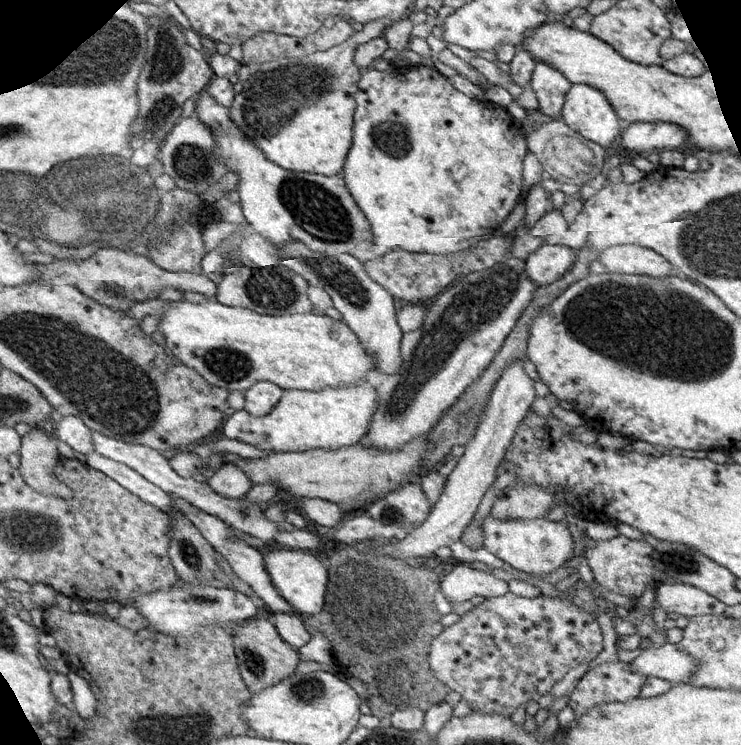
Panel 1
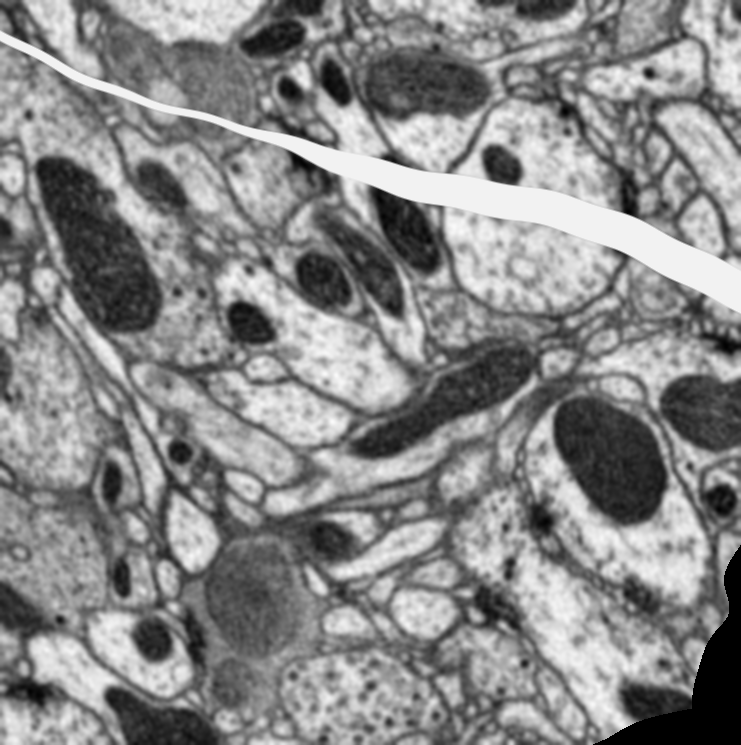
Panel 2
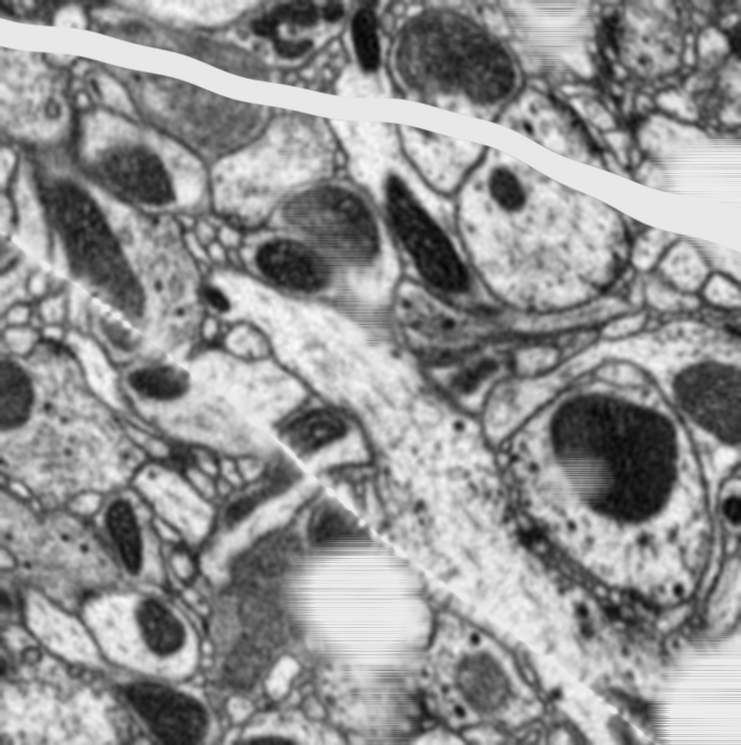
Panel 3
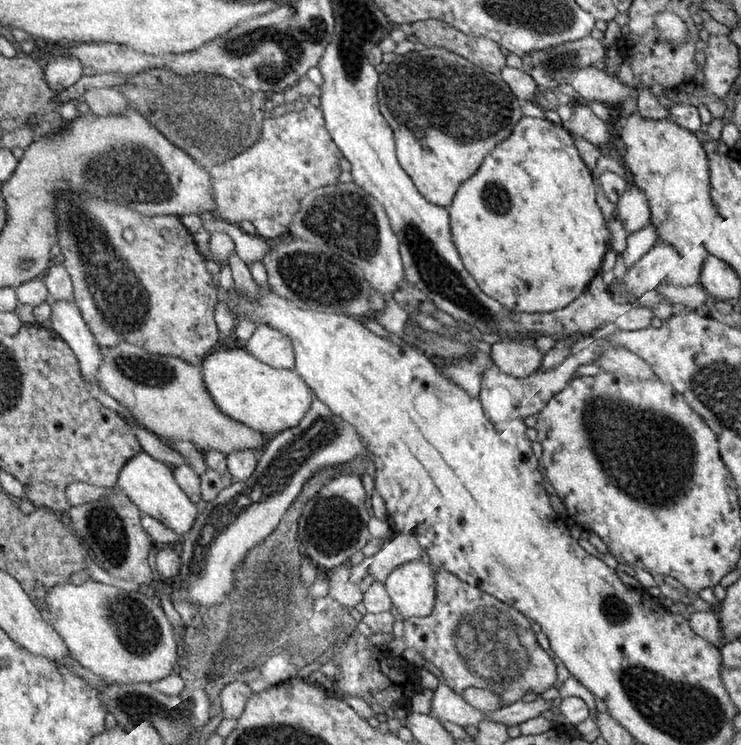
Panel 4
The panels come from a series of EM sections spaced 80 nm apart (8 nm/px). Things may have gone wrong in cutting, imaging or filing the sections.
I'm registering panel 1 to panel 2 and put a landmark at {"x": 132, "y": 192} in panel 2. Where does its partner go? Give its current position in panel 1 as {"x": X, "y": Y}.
{"x": 92, "y": 312}

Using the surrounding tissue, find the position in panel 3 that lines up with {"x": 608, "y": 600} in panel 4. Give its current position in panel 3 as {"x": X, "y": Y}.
{"x": 581, "y": 622}

